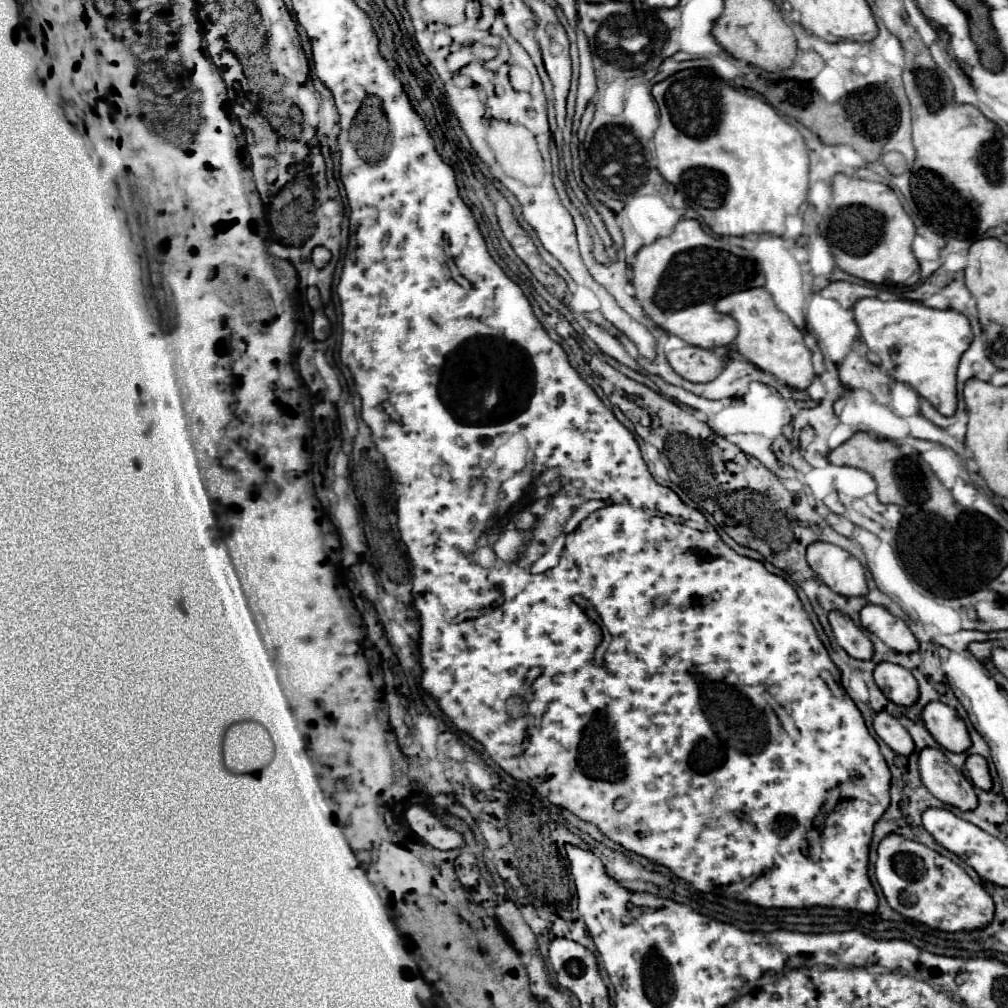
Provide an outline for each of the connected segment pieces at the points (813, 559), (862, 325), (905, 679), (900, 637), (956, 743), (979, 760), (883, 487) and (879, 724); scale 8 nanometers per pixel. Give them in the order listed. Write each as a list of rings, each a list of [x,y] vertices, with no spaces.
[[[813,542],[807,548],[807,562],[833,592],[847,598],[867,596],[865,570],[861,562],[843,548],[827,542]]]
[[[861,298],[855,306],[853,306],[853,314],[855,314],[855,322],[859,326],[859,332],[861,332],[861,338],[863,342],[867,344],[867,348],[879,356],[879,366],[897,382],[905,382],[909,384],[919,396],[923,396],[933,408],[941,410],[943,416],[953,416],[955,410],[957,410],[957,366],[959,366],[959,358],[961,354],[969,348],[971,340],[973,340],[973,332],[971,332],[971,326],[969,326],[969,320],[961,314],[961,312],[955,312],[955,310],[933,310],[933,308],[927,308],[923,304],[917,304],[917,302],[909,302],[909,300],[889,300],[889,302],[883,302],[879,298]]]
[[[881,662],[875,668],[875,684],[891,702],[899,706],[913,706],[919,700],[917,680],[913,680],[913,674],[899,664]]]
[[[867,604],[861,610],[861,624],[895,652],[913,654],[919,648],[919,642],[913,636],[913,632],[907,628],[907,624],[881,606]]]
[[[941,702],[927,704],[923,710],[923,720],[925,720],[925,726],[929,728],[931,736],[945,750],[959,754],[959,752],[967,752],[971,748],[971,736],[967,732],[965,722],[947,704],[941,704]]]
[[[969,756],[967,758],[967,770],[969,770],[969,776],[977,788],[981,788],[981,790],[993,788],[989,766],[987,766],[987,760],[983,756]]]
[[[857,432],[853,434],[845,444],[837,446],[835,450],[829,452],[827,460],[831,464],[837,464],[837,466],[853,466],[853,468],[859,468],[859,470],[865,470],[867,474],[871,474],[877,482],[877,496],[883,504],[893,504],[897,502],[899,498],[905,498],[905,492],[901,490],[899,486],[899,480],[897,480],[897,460],[901,460],[901,450],[899,446],[895,446],[893,442],[889,440],[877,440],[865,432]]]
[[[879,712],[873,720],[875,724],[875,732],[879,734],[879,738],[897,754],[901,756],[911,756],[915,752],[915,744],[913,738],[909,736],[909,732],[905,732],[905,728],[901,728],[901,724],[897,724],[897,720],[887,714],[887,712]]]

